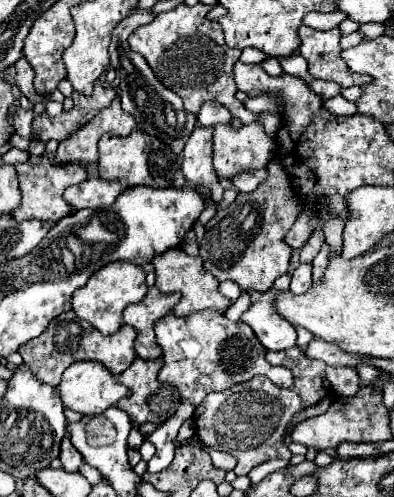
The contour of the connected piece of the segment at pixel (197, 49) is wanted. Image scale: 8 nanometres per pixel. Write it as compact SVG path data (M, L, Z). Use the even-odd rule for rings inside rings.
M198 2L196 6L178 4L170 12L158 14L150 24L134 30L134 34L130 36L130 48L146 58L158 80L184 100L184 108L188 112L196 114L202 102L216 100L226 106L230 114L242 124L256 122L258 116L248 112L234 96L238 88L232 68L242 52L226 46L220 24L206 18L210 10L212 6L206 6L202 2Z

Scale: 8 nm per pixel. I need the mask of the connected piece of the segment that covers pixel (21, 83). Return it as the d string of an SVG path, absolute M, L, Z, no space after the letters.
M25 57L20 58L15 64L16 68L16 85L19 87L22 95L27 97L34 106L36 103L40 103L43 100L42 96L39 96L34 88L34 71Z

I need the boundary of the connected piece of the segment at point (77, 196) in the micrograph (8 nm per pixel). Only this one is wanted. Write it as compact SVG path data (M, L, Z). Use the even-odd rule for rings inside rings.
M84 180L82 184L70 186L64 192L64 200L74 206L76 210L80 208L108 208L116 202L116 196L120 196L122 184L120 182L108 182L108 180Z

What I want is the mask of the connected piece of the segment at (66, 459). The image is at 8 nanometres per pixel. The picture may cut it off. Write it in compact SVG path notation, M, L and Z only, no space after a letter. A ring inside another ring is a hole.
M66 434L66 438L62 440L60 460L62 460L62 468L64 468L66 472L78 472L80 464L84 462L84 460L82 460L82 456L80 456L80 452L72 446L72 442L70 442L70 436L68 436L68 434Z

